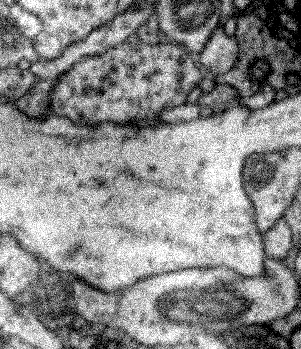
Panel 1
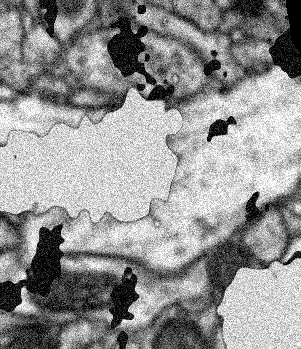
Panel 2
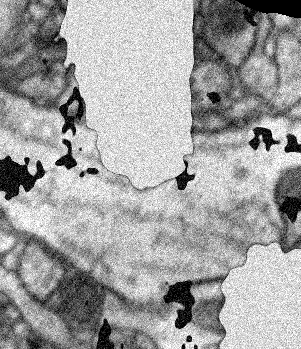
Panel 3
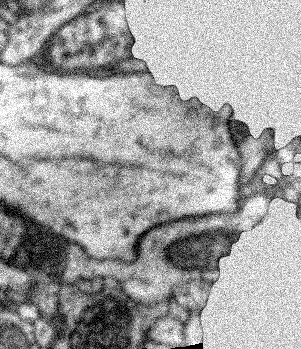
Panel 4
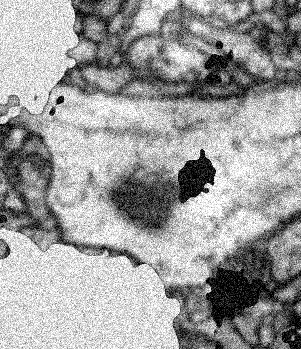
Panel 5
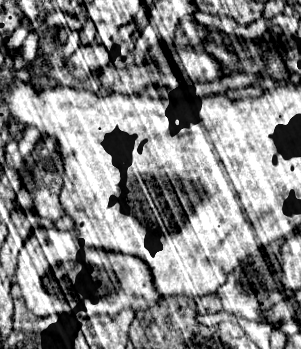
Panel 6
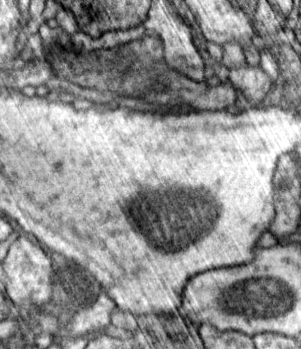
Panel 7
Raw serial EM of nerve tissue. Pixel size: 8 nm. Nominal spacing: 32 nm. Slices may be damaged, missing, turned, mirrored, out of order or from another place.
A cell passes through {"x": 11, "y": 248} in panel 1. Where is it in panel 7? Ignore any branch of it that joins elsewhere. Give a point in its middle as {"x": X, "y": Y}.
{"x": 27, "y": 268}

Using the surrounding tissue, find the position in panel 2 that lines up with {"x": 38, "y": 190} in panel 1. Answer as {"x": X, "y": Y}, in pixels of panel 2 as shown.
{"x": 233, "y": 162}

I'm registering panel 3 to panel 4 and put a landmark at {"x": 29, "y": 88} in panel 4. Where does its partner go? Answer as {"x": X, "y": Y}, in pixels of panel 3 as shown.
{"x": 82, "y": 134}

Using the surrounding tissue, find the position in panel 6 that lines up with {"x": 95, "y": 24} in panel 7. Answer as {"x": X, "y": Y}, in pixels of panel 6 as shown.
{"x": 244, "y": 10}

